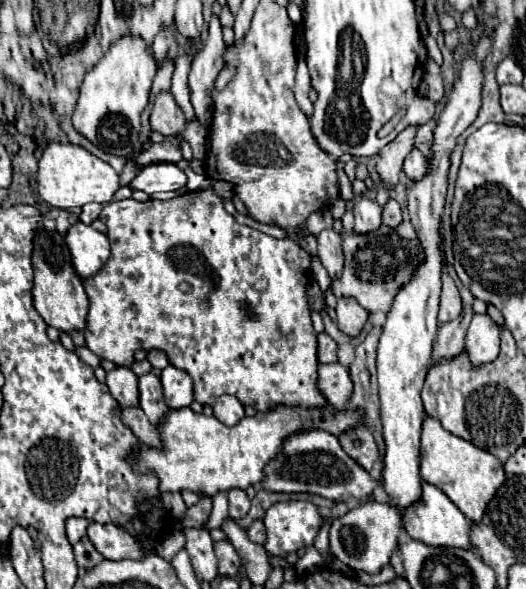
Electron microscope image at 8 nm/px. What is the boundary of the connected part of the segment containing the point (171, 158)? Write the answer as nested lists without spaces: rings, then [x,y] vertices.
[[[169,140],[161,142],[161,144],[153,144],[149,150],[141,152],[137,156],[137,164],[139,166],[147,166],[147,164],[155,164],[155,162],[173,162],[177,164],[181,160],[181,148],[171,146]]]

